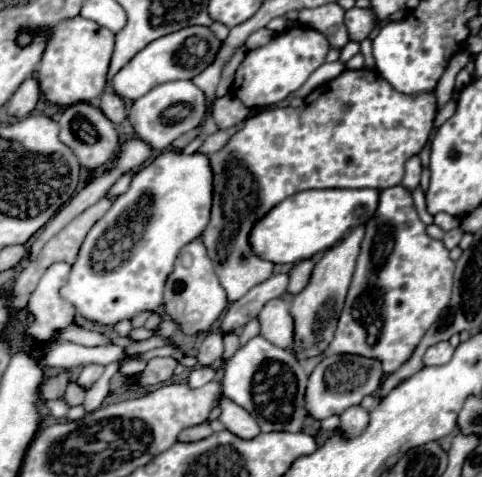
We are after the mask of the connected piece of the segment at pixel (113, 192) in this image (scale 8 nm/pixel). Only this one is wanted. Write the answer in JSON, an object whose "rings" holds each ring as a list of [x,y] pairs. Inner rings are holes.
{"rings":[[[124,174],[108,192],[106,192],[106,198],[116,198],[116,196],[120,196],[124,190],[128,190],[128,186],[130,186],[130,180],[132,180],[132,174]]]}

